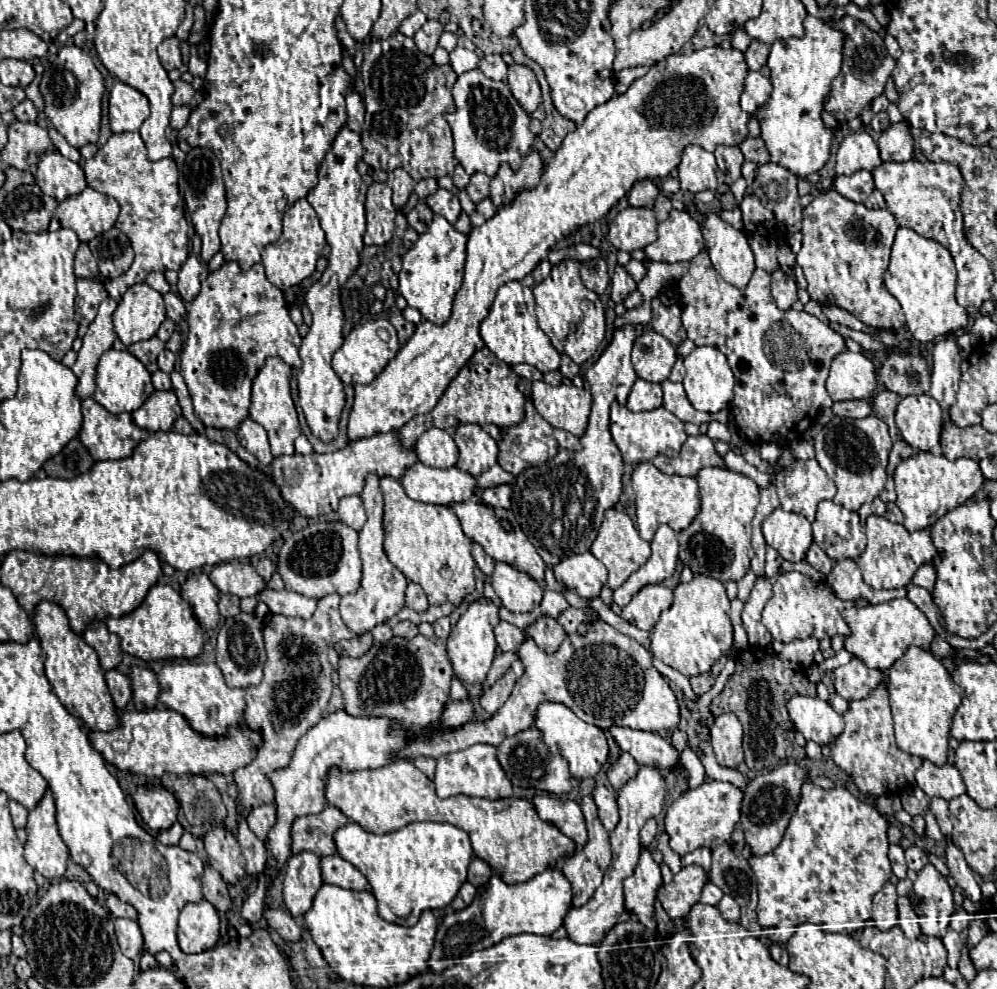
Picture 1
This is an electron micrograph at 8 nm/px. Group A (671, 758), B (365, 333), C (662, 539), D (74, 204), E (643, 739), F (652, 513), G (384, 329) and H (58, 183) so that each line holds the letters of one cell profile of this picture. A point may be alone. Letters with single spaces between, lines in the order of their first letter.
A E
B G
C
D
F
H

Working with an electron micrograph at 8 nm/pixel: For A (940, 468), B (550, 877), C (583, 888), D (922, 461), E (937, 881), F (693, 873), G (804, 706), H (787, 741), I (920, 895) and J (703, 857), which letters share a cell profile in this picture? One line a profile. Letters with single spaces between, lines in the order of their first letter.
A D
B
C
E I
F
G
H
J

